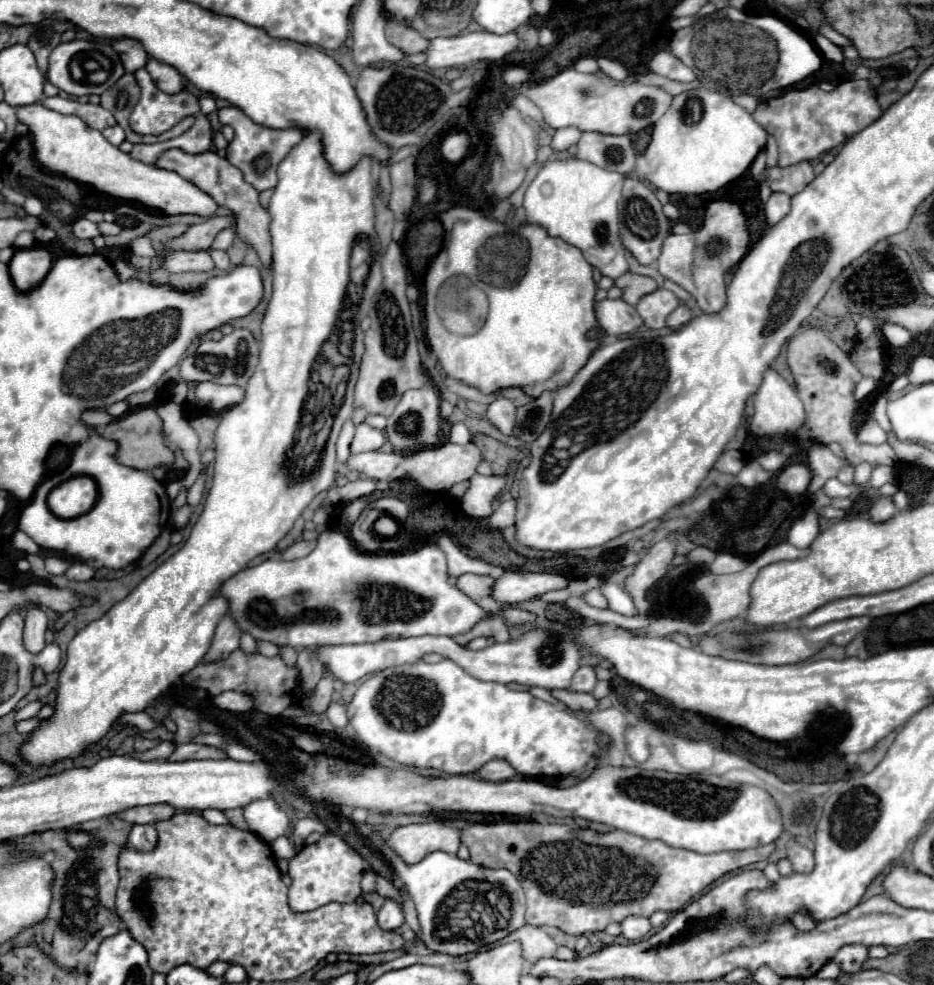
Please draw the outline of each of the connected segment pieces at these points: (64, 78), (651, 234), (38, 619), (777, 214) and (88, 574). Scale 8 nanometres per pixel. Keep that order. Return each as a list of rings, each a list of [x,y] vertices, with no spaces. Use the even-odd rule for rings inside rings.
[[[69,41],[69,43],[61,43],[57,45],[57,49],[53,49],[51,57],[49,57],[49,71],[47,71],[47,81],[53,83],[55,87],[59,87],[61,91],[69,93],[69,95],[101,95],[105,89],[113,87],[117,83],[117,79],[123,75],[123,65],[119,61],[119,55],[111,49],[111,45],[107,43],[97,43],[97,41]],[[81,51],[103,51],[105,57],[111,59],[113,69],[109,73],[109,79],[101,85],[91,85],[91,83],[77,83],[71,77],[71,59],[75,57],[75,53]]]
[[[625,179],[623,183],[623,195],[619,201],[619,233],[623,247],[641,263],[641,265],[651,265],[657,261],[661,253],[661,245],[665,237],[671,231],[669,219],[661,211],[661,203],[653,195],[653,191],[639,179]]]
[[[27,609],[25,615],[25,647],[31,653],[39,653],[45,647],[45,631],[47,631],[47,615],[43,609]]]
[[[771,193],[769,201],[765,203],[767,225],[775,225],[777,221],[781,221],[781,217],[785,217],[785,213],[789,213],[789,201],[791,197],[785,193]]]
[[[75,561],[63,575],[71,581],[89,581],[93,577],[93,573],[95,573],[93,569],[89,569],[87,565],[81,565],[79,561]]]

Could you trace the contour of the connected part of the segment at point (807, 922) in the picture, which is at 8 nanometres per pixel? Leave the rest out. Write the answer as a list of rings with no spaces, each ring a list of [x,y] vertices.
[[[795,915],[793,921],[791,921],[799,931],[813,931],[817,927],[817,923],[811,919],[811,917],[803,917],[803,915]]]

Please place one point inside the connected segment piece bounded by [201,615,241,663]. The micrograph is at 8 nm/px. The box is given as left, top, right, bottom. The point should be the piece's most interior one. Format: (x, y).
(226, 640)

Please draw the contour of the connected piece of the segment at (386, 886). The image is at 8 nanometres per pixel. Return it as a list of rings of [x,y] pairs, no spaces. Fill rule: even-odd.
[[[377,875],[377,887],[375,887],[375,891],[377,891],[377,893],[379,893],[381,897],[393,899],[393,901],[397,901],[397,903],[403,903],[403,899],[401,899],[401,893],[399,893],[399,889],[395,889],[391,881],[387,881],[387,879],[379,877],[379,875]]]

